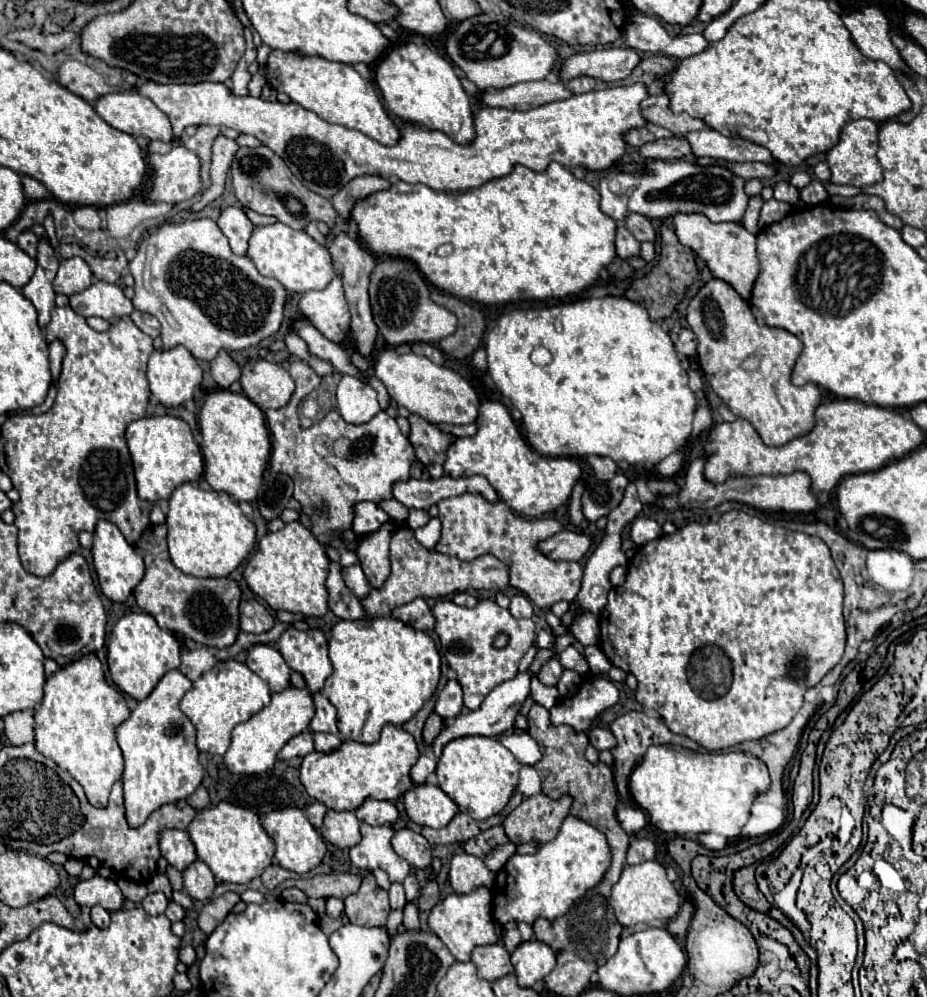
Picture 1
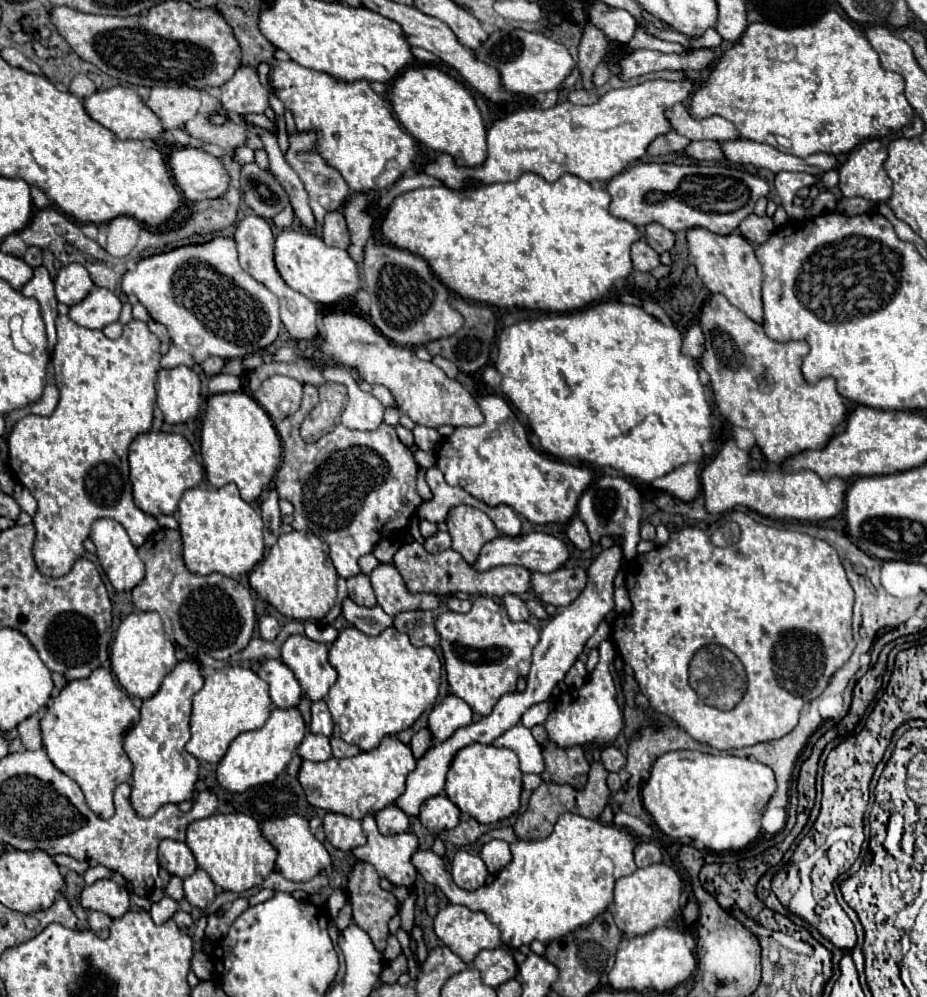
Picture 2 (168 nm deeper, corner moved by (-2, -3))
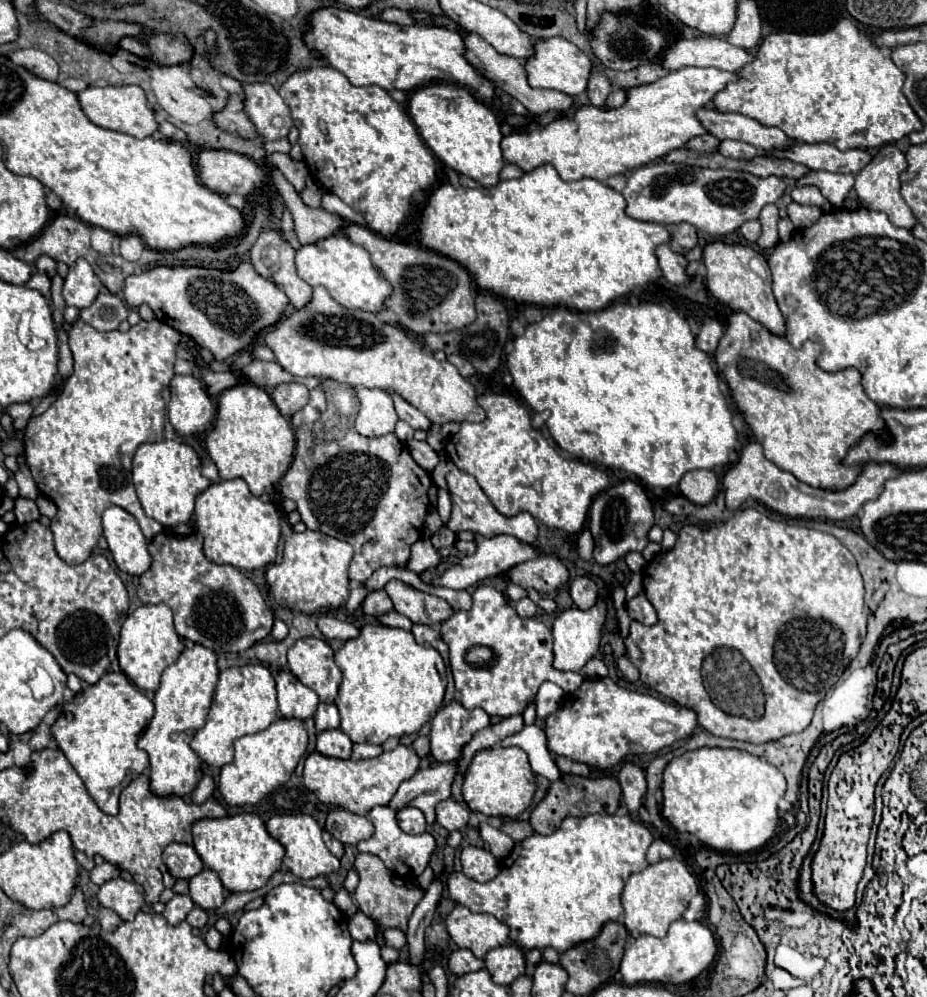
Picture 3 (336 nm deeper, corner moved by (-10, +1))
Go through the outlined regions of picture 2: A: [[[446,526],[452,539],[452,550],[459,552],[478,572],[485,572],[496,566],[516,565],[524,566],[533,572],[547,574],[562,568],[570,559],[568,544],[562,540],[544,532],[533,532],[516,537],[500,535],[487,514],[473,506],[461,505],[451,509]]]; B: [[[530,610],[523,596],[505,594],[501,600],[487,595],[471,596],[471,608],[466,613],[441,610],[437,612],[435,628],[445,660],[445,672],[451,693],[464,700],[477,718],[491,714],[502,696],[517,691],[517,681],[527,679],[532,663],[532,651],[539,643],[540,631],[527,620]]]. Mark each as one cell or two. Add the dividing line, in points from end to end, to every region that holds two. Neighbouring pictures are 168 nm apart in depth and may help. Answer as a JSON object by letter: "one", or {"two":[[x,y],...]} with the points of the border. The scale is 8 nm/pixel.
{"A":{"two":[[499,535],[487,541],[480,548],[472,564]]},"B":{"two":[[501,600],[500,602],[510,619],[513,621],[526,621]]}}

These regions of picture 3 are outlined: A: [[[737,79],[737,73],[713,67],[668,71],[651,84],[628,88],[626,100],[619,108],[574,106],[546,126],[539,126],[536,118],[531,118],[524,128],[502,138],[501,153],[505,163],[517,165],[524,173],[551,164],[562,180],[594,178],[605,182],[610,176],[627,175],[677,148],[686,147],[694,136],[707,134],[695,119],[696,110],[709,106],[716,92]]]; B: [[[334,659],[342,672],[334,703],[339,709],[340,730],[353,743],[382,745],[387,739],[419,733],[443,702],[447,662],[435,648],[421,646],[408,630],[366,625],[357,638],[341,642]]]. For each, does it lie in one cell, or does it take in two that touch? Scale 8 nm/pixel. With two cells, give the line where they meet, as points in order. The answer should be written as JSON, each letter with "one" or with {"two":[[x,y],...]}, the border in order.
{"A":"one","B":"one"}

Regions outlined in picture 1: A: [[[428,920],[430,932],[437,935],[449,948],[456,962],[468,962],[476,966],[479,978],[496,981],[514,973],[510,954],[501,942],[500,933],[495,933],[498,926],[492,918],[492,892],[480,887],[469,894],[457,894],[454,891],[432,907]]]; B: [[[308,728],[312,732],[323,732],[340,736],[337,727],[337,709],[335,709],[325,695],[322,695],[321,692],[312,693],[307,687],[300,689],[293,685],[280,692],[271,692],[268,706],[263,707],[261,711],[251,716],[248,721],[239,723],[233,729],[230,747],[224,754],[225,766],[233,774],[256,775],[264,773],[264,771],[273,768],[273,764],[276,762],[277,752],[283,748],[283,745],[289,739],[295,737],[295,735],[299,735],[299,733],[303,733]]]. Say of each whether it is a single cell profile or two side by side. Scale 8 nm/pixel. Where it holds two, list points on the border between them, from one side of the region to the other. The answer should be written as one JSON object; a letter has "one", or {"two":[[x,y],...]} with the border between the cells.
{"A":{"two":[[500,941],[476,946],[470,953],[470,960]]},"B":{"two":[[312,693],[314,710],[309,723],[310,727]]}}

